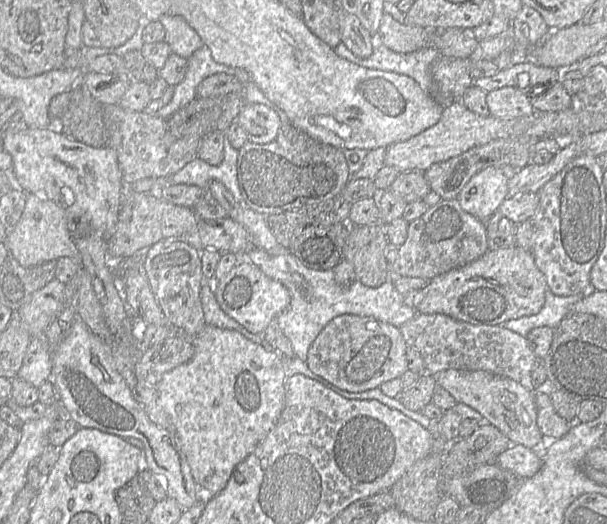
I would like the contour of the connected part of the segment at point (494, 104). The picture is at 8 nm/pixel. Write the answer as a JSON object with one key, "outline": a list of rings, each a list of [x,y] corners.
{"outline":[[[511,86],[487,92],[486,103],[490,115],[502,119],[528,116],[535,112],[530,95]]]}

